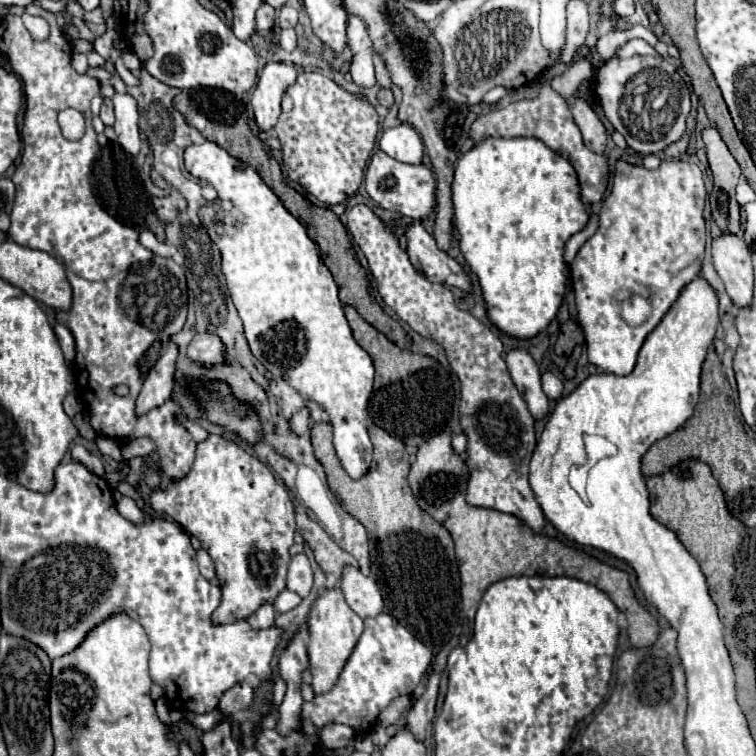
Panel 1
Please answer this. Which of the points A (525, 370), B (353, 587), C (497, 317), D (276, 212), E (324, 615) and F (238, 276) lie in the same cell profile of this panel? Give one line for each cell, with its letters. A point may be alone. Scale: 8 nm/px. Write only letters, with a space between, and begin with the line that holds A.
A
B
C
D F
E

